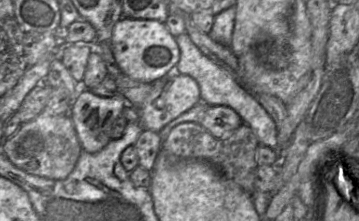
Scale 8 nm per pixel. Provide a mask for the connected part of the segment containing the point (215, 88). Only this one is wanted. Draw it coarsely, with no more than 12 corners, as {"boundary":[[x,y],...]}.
{"boundary":[[186,34],[174,72],[192,77],[201,101],[227,106],[259,144],[277,149],[277,126],[234,76]]}

